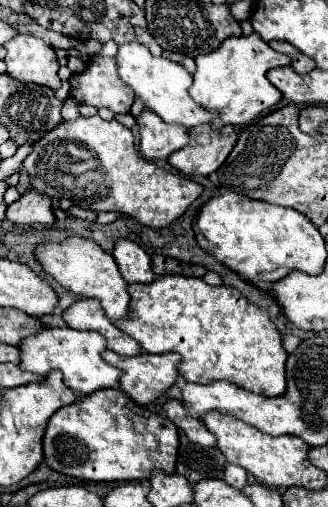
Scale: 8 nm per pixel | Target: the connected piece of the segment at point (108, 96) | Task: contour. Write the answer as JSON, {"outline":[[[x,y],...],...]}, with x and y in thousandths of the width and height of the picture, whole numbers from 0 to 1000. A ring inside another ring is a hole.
{"outline":[[[284,110],[253,146],[216,150],[210,193],[241,205],[332,213],[351,225],[393,221],[412,185],[363,162],[363,146],[351,138],[351,114]]]}

